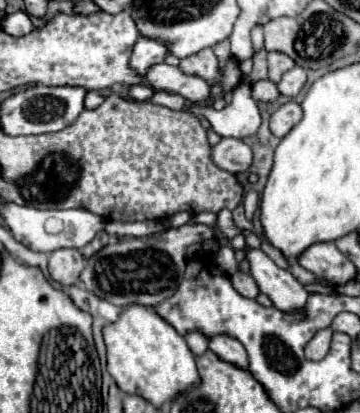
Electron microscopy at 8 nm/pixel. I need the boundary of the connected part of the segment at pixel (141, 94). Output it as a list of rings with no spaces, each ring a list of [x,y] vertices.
[[[125,86],[125,88],[121,88],[121,92],[133,96],[135,100],[147,100],[147,98],[151,98],[153,88],[147,88],[147,86]]]

